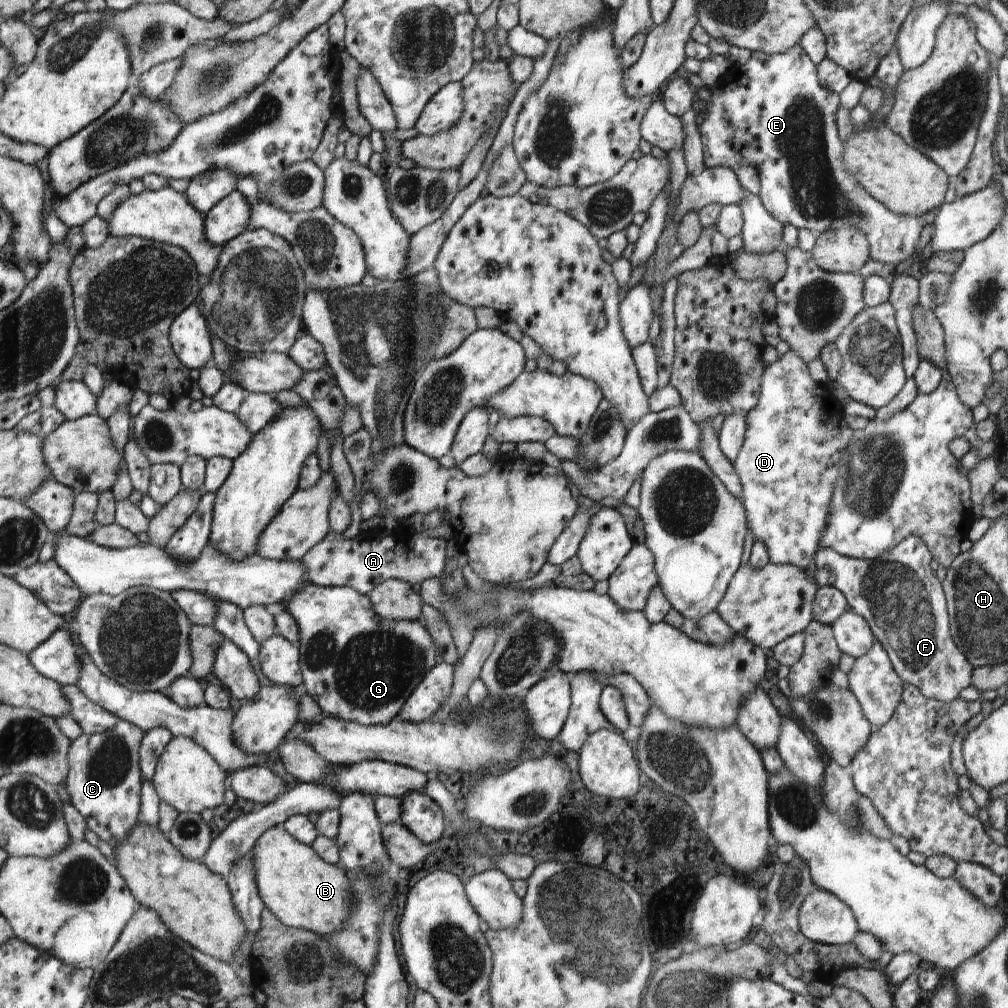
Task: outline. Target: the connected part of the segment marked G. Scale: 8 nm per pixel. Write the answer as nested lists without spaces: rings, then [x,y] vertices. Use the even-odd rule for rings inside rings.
[[[310,582],[305,584],[305,587],[299,593],[296,592],[291,596],[291,599],[286,602],[288,611],[296,620],[300,633],[300,668],[303,673],[304,690],[319,706],[322,714],[338,717],[342,720],[352,721],[361,725],[387,725],[392,719],[397,718],[406,699],[414,692],[414,689],[422,682],[424,675],[436,665],[436,655],[440,654],[439,649],[434,645],[430,633],[426,626],[421,621],[391,621],[386,622],[379,615],[371,604],[368,595],[356,592],[356,589],[350,587],[321,587],[312,585]]]

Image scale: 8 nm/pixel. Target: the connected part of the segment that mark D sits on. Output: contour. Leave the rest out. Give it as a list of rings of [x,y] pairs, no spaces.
[[[788,351],[783,354],[779,360],[771,363],[764,369],[760,381],[760,394],[756,406],[748,411],[745,415],[746,432],[744,442],[740,447],[738,456],[734,459],[733,467],[738,475],[741,484],[741,501],[745,506],[747,525],[756,541],[764,543],[767,548],[770,563],[778,565],[794,565],[806,570],[808,564],[815,558],[816,551],[820,548],[819,542],[826,528],[827,518],[829,515],[829,504],[833,493],[833,484],[837,475],[837,466],[843,450],[850,442],[850,437],[854,432],[848,426],[845,415],[842,412],[830,413],[830,398],[832,394],[829,387],[824,384],[818,384],[812,380],[808,372],[808,365],[794,352]]]

